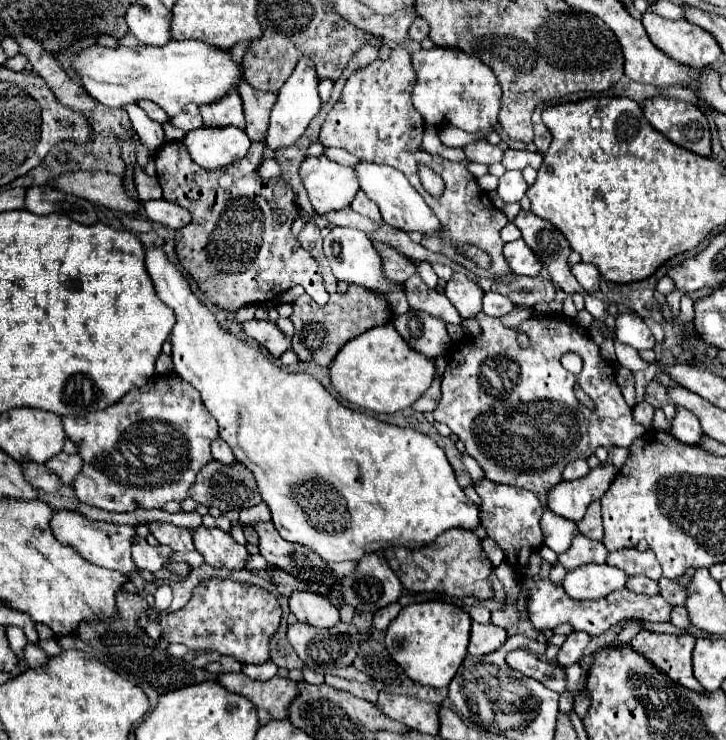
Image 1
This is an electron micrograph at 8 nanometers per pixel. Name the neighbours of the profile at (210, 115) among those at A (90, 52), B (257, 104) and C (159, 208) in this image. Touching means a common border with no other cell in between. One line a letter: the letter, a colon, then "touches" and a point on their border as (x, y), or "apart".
A: touches (219, 98)
B: touches (242, 107)
C: apart

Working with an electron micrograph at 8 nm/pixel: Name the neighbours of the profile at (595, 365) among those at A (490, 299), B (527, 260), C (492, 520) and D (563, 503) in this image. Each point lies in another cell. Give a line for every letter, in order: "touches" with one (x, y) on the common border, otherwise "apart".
A: touches (490, 315)
B: apart
C: touches (517, 487)
D: touches (551, 489)

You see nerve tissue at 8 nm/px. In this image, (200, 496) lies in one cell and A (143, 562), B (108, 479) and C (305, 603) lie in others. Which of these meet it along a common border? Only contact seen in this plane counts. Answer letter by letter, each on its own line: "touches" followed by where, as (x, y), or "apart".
A: apart
B: touches (195, 477)
C: apart

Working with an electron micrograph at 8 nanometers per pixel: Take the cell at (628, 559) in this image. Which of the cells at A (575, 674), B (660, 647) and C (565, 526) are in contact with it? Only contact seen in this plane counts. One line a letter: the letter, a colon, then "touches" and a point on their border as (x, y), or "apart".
A: apart
B: apart
C: apart

